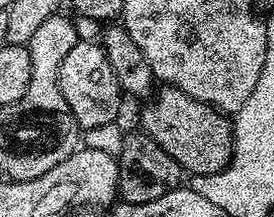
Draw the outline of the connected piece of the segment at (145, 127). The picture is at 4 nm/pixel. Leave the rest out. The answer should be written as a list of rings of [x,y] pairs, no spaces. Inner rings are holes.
[[[161,84],[143,102],[139,128],[170,159],[179,163],[185,174],[201,177],[226,168],[232,158],[232,121],[212,105],[186,95],[178,87]]]

